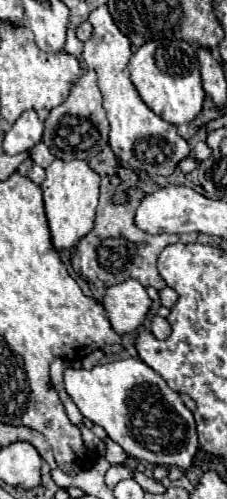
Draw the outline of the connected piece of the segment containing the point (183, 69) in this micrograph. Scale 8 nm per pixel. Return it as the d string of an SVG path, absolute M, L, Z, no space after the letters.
M150 40L132 54L128 70L140 98L154 114L162 116L166 122L180 126L194 120L200 114L204 102L204 88L200 80L194 44L182 40Z

